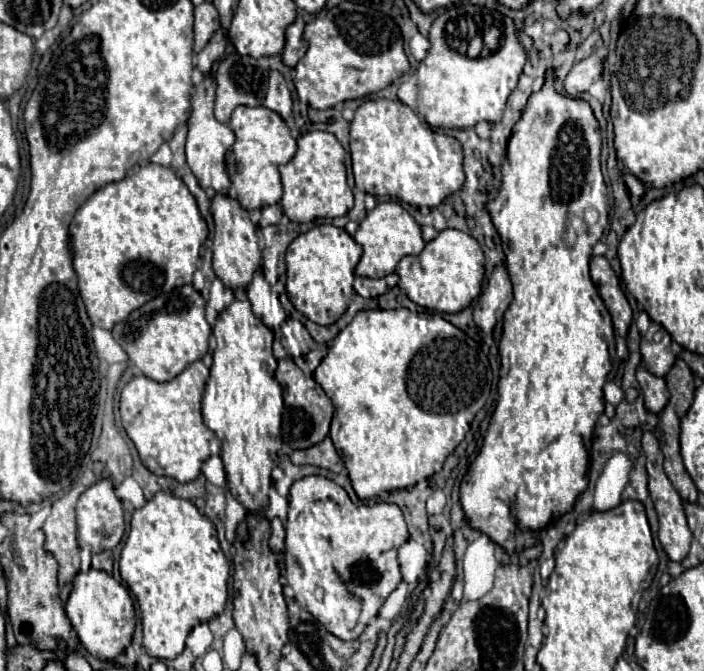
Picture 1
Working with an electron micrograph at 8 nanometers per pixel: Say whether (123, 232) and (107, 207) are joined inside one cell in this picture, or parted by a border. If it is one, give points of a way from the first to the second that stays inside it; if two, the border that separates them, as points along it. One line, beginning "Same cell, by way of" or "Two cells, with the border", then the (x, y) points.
Same cell, by way of (112, 221)

